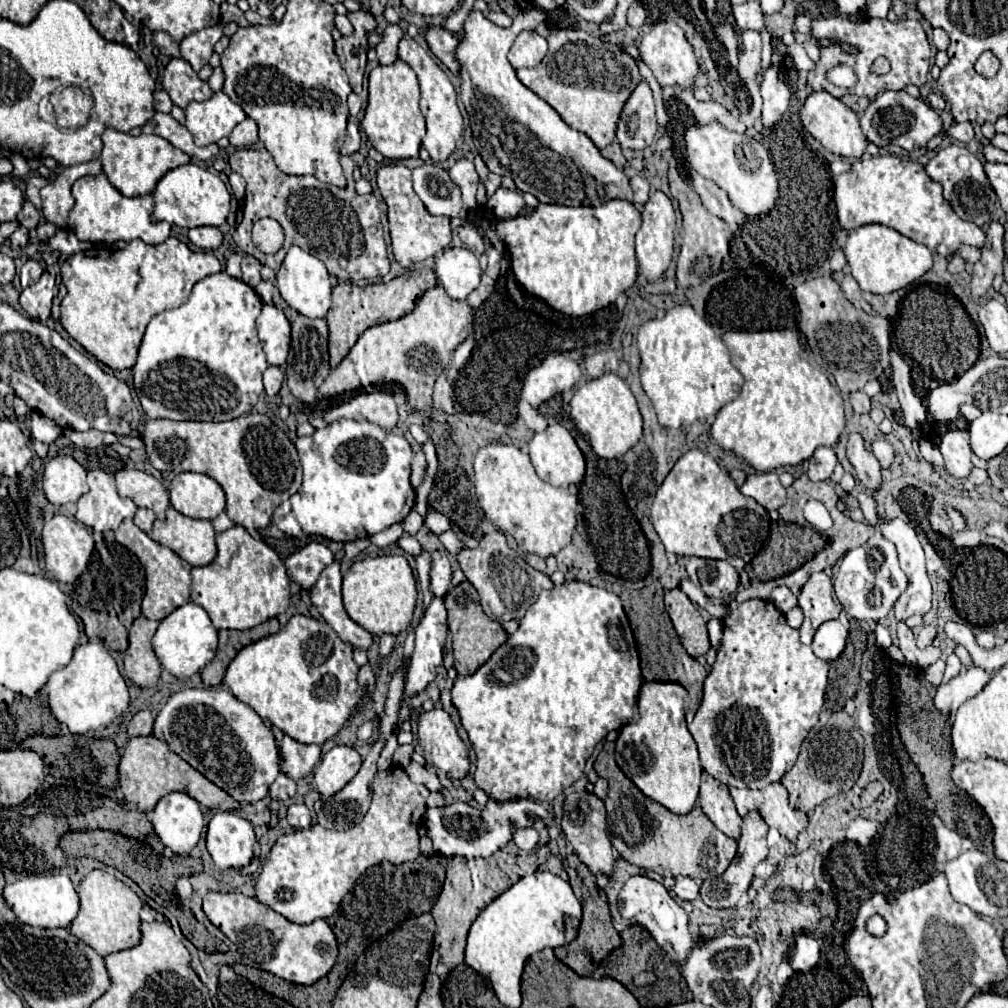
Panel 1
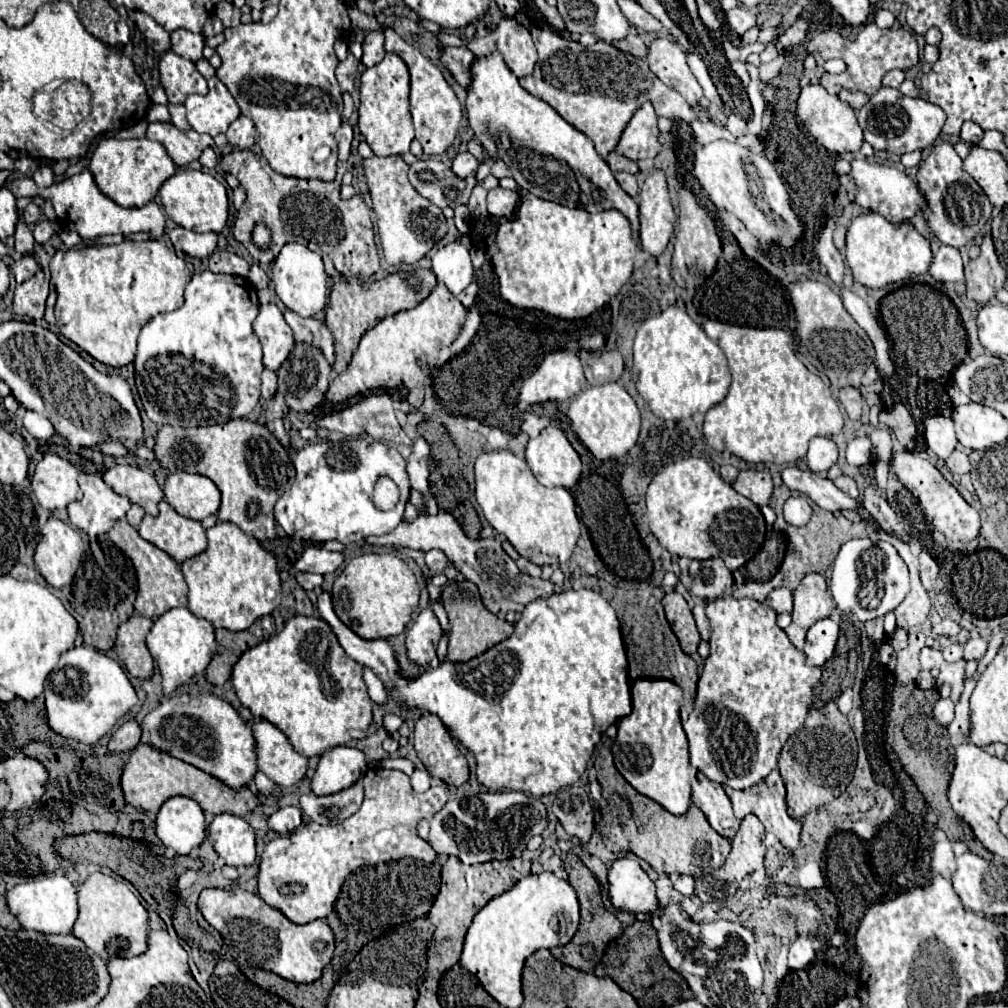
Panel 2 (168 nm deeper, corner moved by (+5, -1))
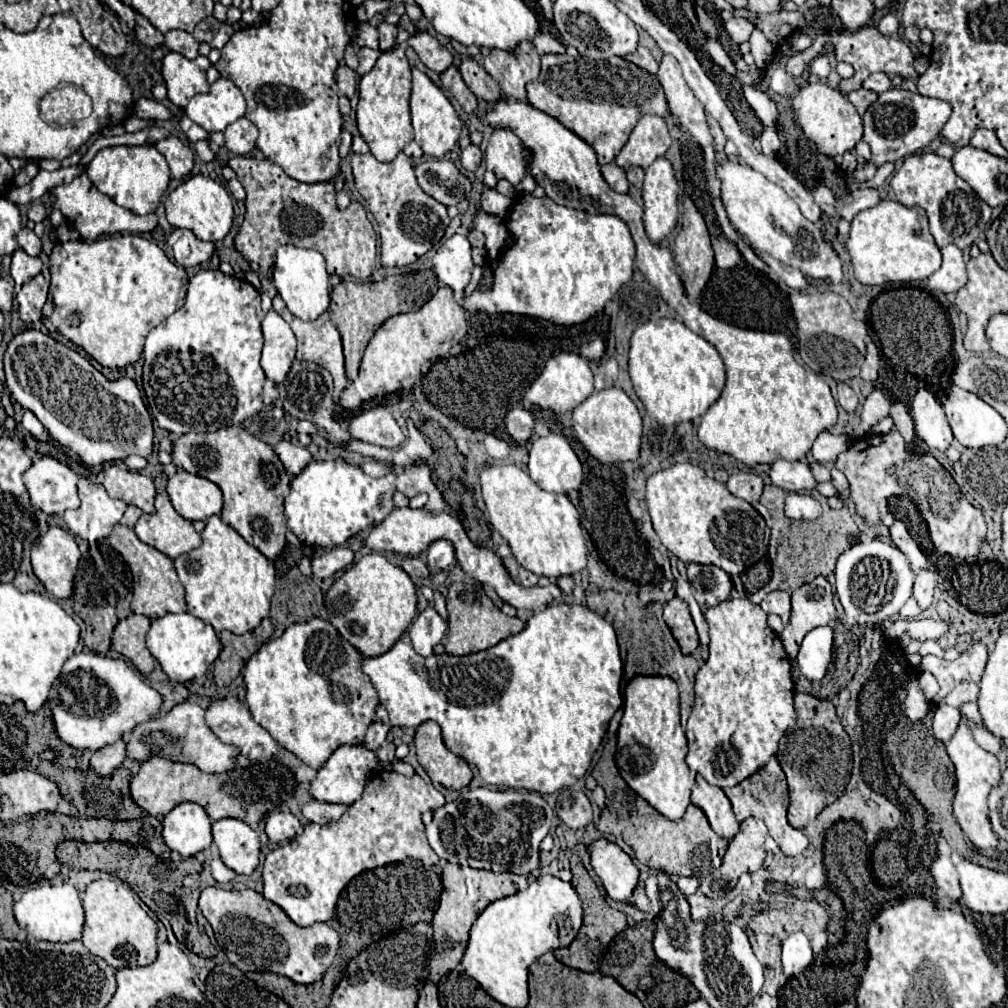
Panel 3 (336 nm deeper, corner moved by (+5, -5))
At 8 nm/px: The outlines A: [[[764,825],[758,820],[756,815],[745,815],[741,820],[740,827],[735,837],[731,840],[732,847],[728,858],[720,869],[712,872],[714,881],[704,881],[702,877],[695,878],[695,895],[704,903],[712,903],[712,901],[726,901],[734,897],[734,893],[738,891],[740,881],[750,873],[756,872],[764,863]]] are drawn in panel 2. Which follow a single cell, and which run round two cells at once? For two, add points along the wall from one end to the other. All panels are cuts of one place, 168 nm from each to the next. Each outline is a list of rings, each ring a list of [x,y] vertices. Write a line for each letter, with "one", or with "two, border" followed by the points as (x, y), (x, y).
A: one

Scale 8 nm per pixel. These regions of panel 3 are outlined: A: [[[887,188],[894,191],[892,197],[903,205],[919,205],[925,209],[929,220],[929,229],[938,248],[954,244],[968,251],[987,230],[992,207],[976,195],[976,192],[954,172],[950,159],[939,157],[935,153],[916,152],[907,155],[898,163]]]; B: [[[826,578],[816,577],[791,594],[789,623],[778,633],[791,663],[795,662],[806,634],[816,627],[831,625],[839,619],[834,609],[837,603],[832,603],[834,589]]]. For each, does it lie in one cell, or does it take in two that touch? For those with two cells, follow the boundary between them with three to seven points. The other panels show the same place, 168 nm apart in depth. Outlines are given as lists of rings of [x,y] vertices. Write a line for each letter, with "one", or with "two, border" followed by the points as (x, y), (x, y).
A: one
B: one

